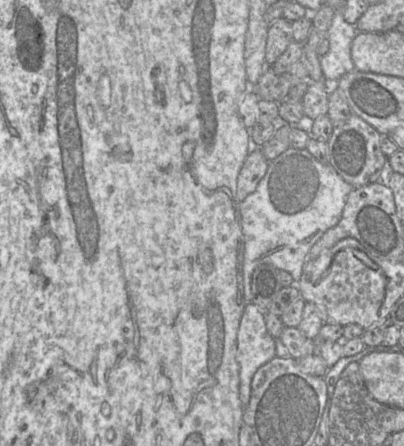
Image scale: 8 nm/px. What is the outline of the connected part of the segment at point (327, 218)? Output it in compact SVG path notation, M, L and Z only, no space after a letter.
M289 147L269 162L268 170L256 190L240 203L241 227L244 235L243 295L247 303L252 301L253 272L261 264L268 264L288 272L297 284L310 249L327 230L338 224L347 198L353 189L354 187L340 177L330 164L321 164L306 148Z

